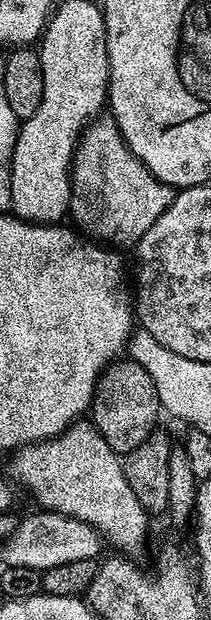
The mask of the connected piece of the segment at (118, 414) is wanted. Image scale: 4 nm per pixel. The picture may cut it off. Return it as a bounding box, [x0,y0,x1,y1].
[90,359,162,455]

